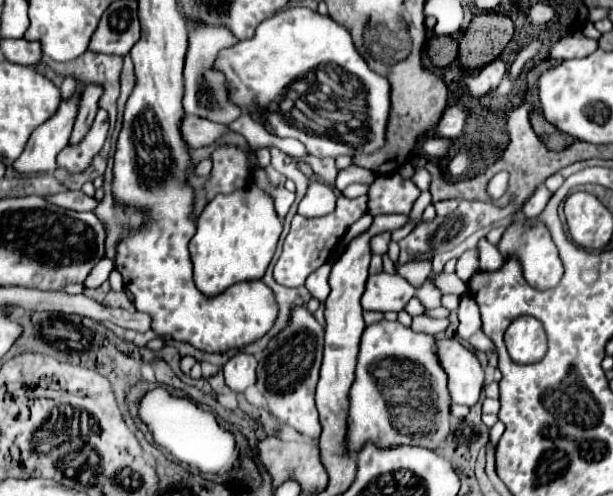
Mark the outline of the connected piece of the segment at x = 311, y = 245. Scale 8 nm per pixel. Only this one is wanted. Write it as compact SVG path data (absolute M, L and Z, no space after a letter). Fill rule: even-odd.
M366 195L358 197L358 199L346 199L346 197L338 197L338 205L330 215L324 217L302 217L302 215L294 215L292 219L292 227L290 233L284 239L284 247L282 247L282 255L276 261L274 267L274 279L280 285L286 287L300 287L304 285L306 277L316 271L322 263L326 263L328 255L332 253L334 245L338 245L346 233L346 229L358 221L362 215L366 213Z

